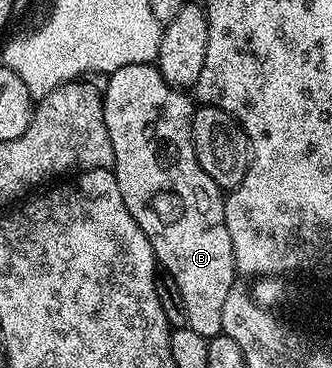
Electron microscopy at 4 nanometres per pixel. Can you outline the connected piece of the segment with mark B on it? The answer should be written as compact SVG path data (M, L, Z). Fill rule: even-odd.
M153 63L123 65L123 69L115 69L108 79L109 84L103 87L103 121L107 121L107 133L111 137L112 170L117 177L123 205L127 205L139 229L143 229L147 241L151 241L154 259L163 270L171 273L171 277L175 277L183 292L188 327L195 329L195 333L204 339L213 339L221 334L223 305L235 289L233 279L236 280L238 274L231 233L227 233L225 224L225 195L215 181L203 173L195 157L194 100L189 100L182 88L172 87Z

